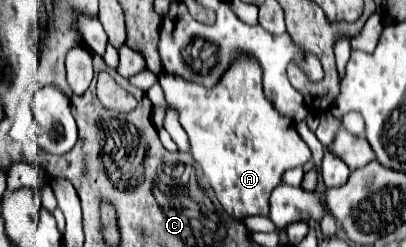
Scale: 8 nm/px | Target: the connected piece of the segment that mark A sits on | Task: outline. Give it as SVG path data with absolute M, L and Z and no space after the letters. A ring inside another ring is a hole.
M238 57L224 73L224 77L218 81L218 85L212 89L206 89L202 85L184 81L182 77L174 77L168 73L158 75L158 83L164 89L166 101L180 113L180 125L184 127L190 139L190 155L202 167L224 211L236 219L244 219L252 215L266 217L270 211L270 203L268 203L270 193L282 181L282 173L310 161L310 147L298 135L294 121L290 117L280 117L274 105L264 97L260 73L262 69L260 65L256 65L254 59Z

